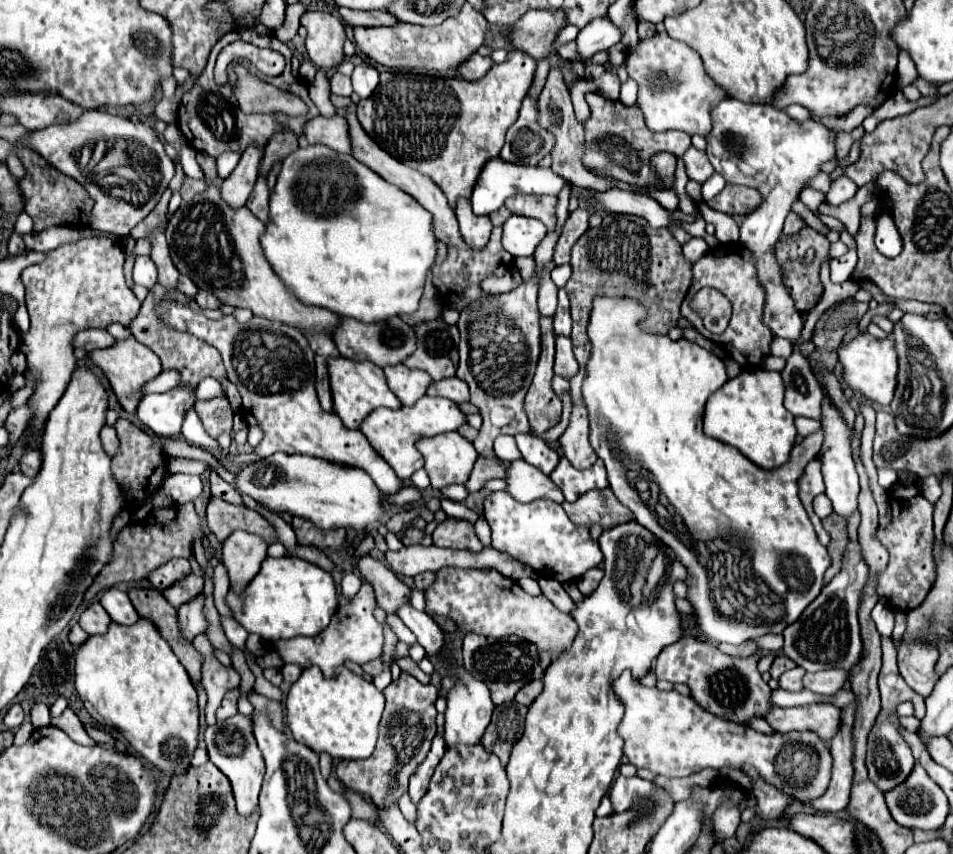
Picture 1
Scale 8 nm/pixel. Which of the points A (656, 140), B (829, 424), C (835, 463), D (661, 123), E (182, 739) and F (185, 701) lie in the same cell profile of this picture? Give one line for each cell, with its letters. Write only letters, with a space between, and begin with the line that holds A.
A
B C
D
E F

